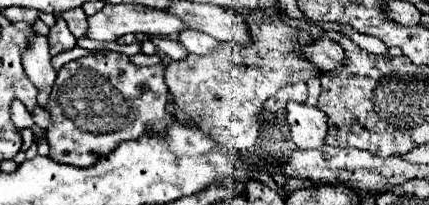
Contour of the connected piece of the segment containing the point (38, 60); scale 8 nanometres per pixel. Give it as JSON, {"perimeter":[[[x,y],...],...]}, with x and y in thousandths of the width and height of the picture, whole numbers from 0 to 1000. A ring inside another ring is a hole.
{"perimeter":[[[77,161],[77,190],[68,190],[68,229],[54,249],[54,327],[72,405],[86,424],[86,502],[96,522],[110,522],[110,483],[128,395],[128,337],[119,327],[119,268],[110,229],[110,180]]]}

